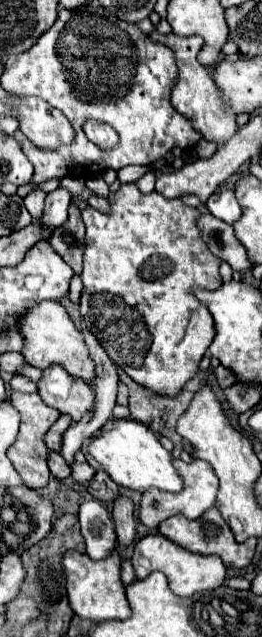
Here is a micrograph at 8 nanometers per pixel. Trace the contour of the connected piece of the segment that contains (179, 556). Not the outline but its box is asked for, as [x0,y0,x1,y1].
[132,533,226,597]

